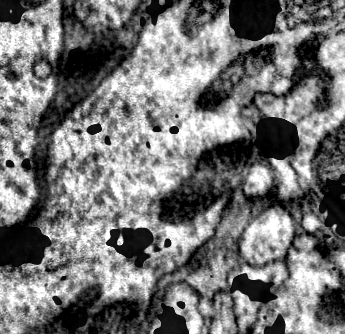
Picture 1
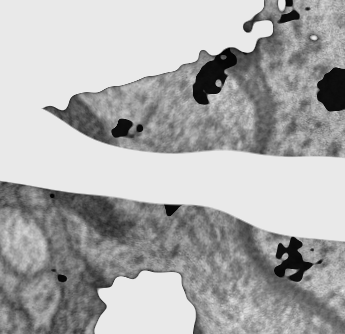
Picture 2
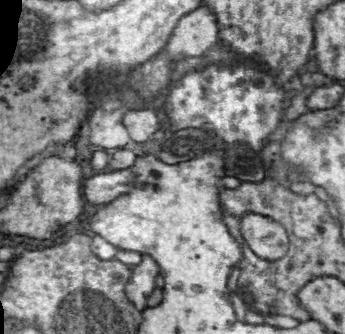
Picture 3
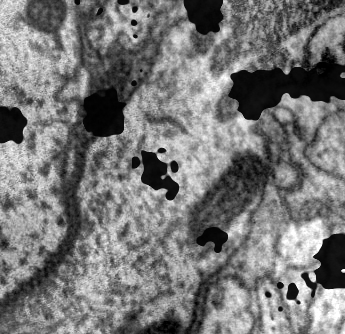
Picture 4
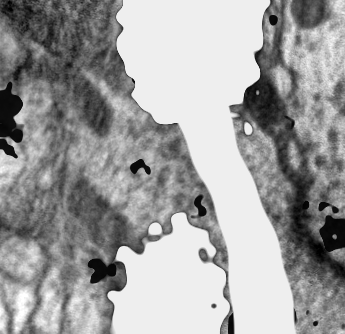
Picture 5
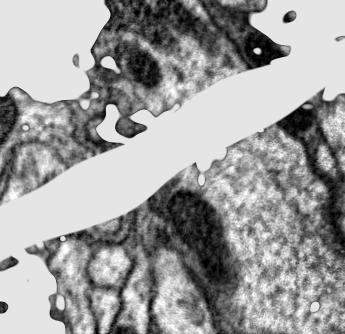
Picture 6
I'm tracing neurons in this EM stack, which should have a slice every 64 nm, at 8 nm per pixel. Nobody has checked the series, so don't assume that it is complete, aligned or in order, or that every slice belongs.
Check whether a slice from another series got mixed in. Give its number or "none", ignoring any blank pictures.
3

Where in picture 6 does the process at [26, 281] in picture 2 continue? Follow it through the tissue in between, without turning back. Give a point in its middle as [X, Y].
[105, 304]

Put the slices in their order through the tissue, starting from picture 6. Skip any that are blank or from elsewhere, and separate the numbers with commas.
6, 5, 4, 1, 2

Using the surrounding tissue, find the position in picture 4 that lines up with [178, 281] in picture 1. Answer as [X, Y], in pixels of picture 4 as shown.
[226, 287]

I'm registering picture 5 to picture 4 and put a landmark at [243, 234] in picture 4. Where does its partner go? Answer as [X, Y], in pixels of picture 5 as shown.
[73, 244]

